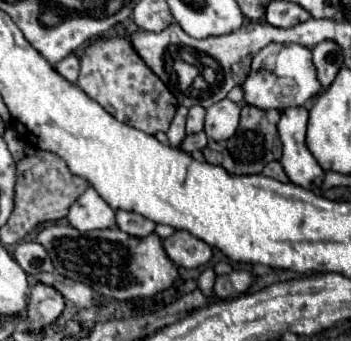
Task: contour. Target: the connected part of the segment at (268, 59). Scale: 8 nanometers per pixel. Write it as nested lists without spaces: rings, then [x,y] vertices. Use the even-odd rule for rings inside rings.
[[[271,43],[253,57],[253,69],[247,81],[243,83],[245,101],[259,109],[287,109],[307,105],[307,101],[315,99],[321,93],[321,85],[317,81],[317,73],[311,61],[311,51],[297,43]]]

